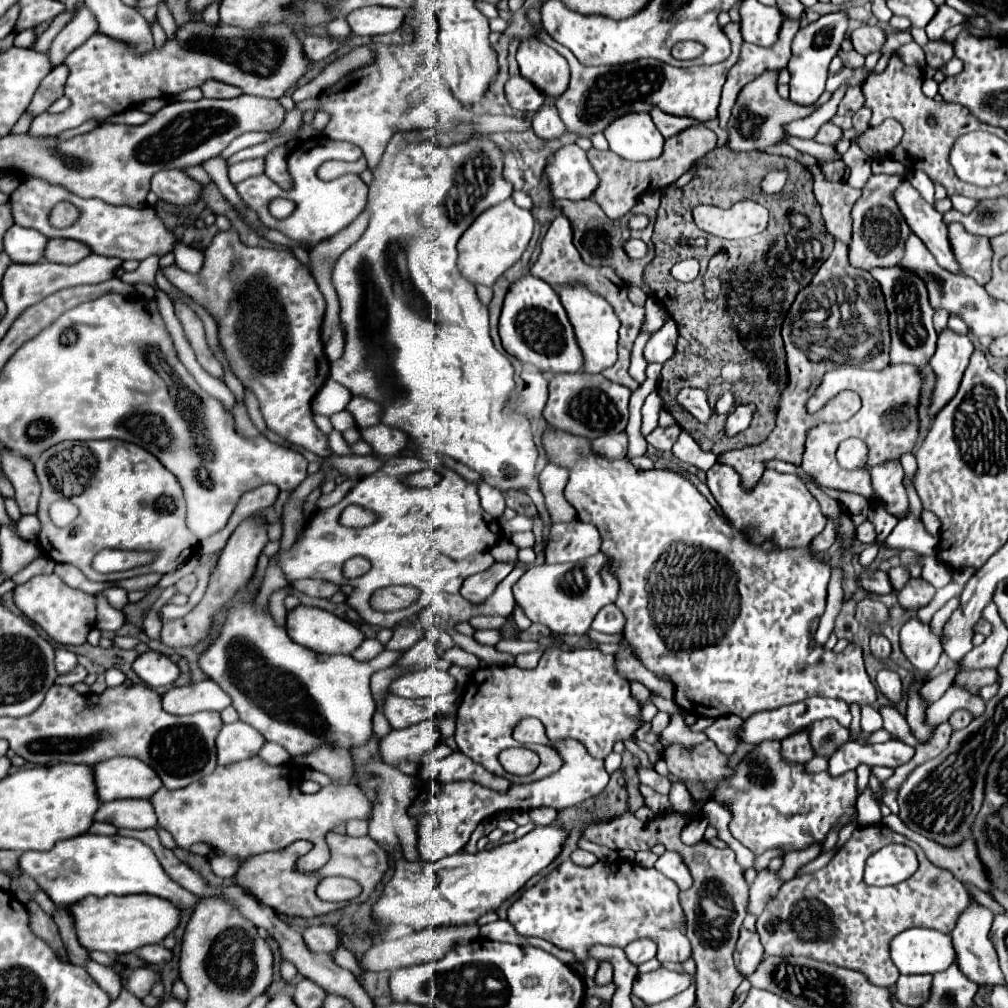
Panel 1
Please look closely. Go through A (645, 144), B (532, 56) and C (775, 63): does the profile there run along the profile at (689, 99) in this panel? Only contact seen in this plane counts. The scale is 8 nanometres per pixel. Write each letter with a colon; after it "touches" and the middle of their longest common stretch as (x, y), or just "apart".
A: touches (622, 115)
B: touches (563, 57)
C: touches (726, 77)

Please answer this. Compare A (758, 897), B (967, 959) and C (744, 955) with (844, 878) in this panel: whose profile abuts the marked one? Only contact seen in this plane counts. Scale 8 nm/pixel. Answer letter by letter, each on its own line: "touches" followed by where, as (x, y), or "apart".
A: touches (769, 900)
B: touches (960, 913)
C: touches (761, 943)

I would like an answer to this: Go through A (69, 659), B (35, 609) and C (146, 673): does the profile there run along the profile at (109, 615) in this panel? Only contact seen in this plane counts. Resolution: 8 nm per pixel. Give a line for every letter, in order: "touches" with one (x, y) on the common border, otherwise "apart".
A: apart
B: touches (95, 609)
C: apart

